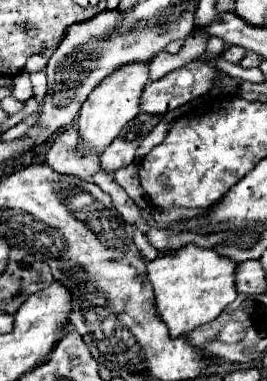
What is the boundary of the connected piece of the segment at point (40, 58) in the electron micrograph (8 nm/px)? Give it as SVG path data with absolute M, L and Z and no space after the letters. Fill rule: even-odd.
M36 53L36 55L32 55L32 57L28 59L28 63L26 63L26 71L28 71L28 73L42 71L42 69L46 67L46 63L48 63L48 57L44 57L44 55Z

